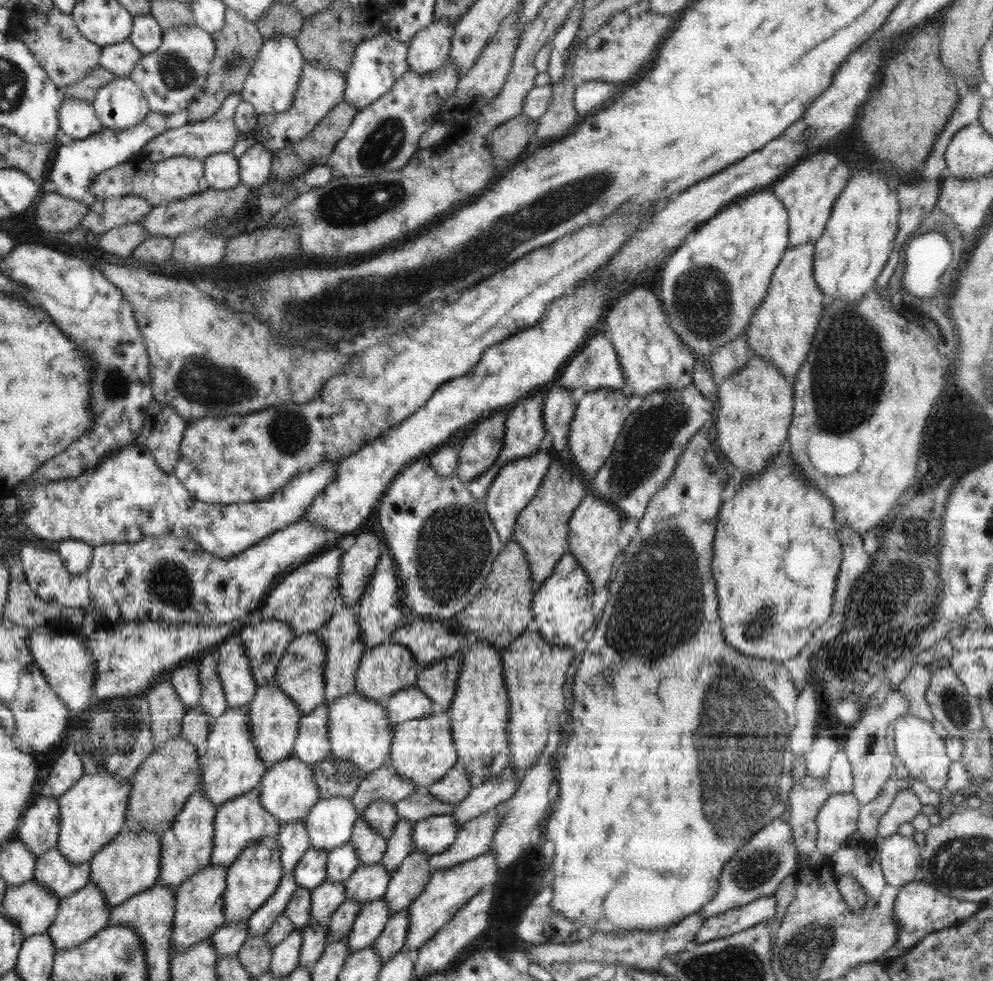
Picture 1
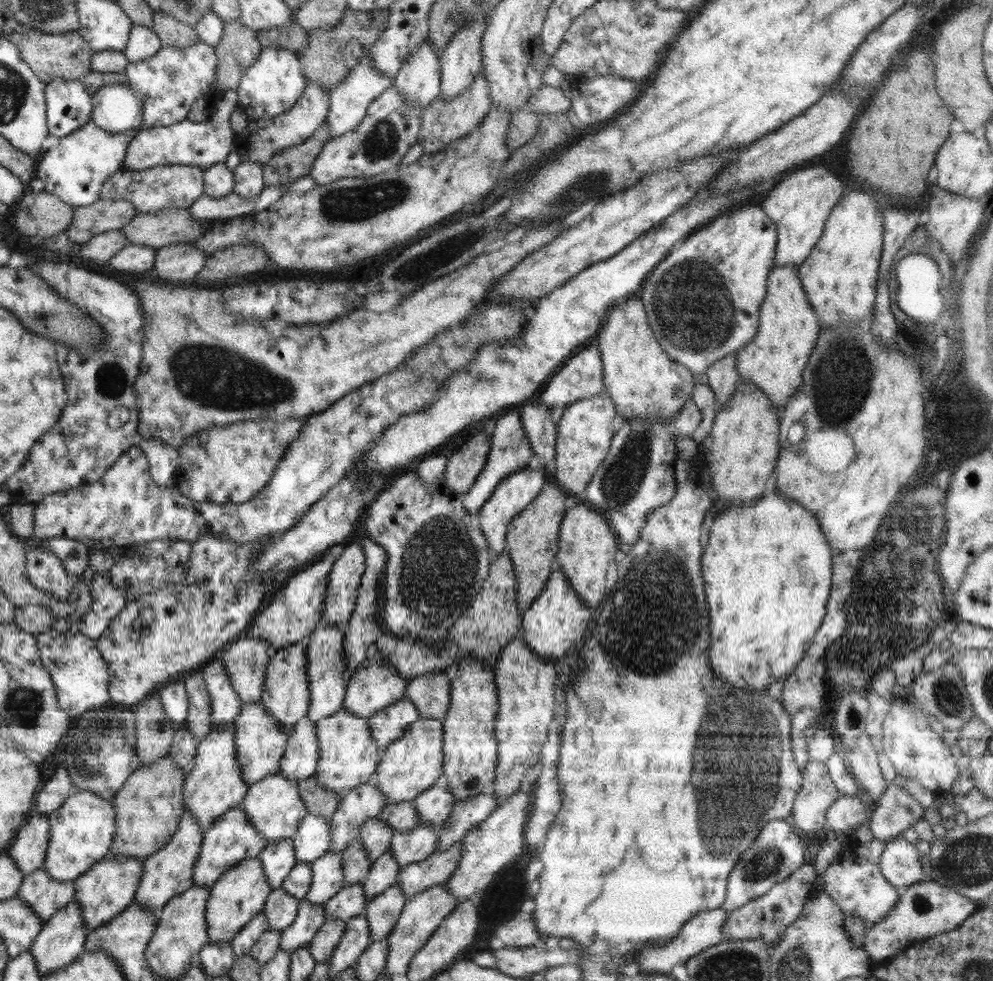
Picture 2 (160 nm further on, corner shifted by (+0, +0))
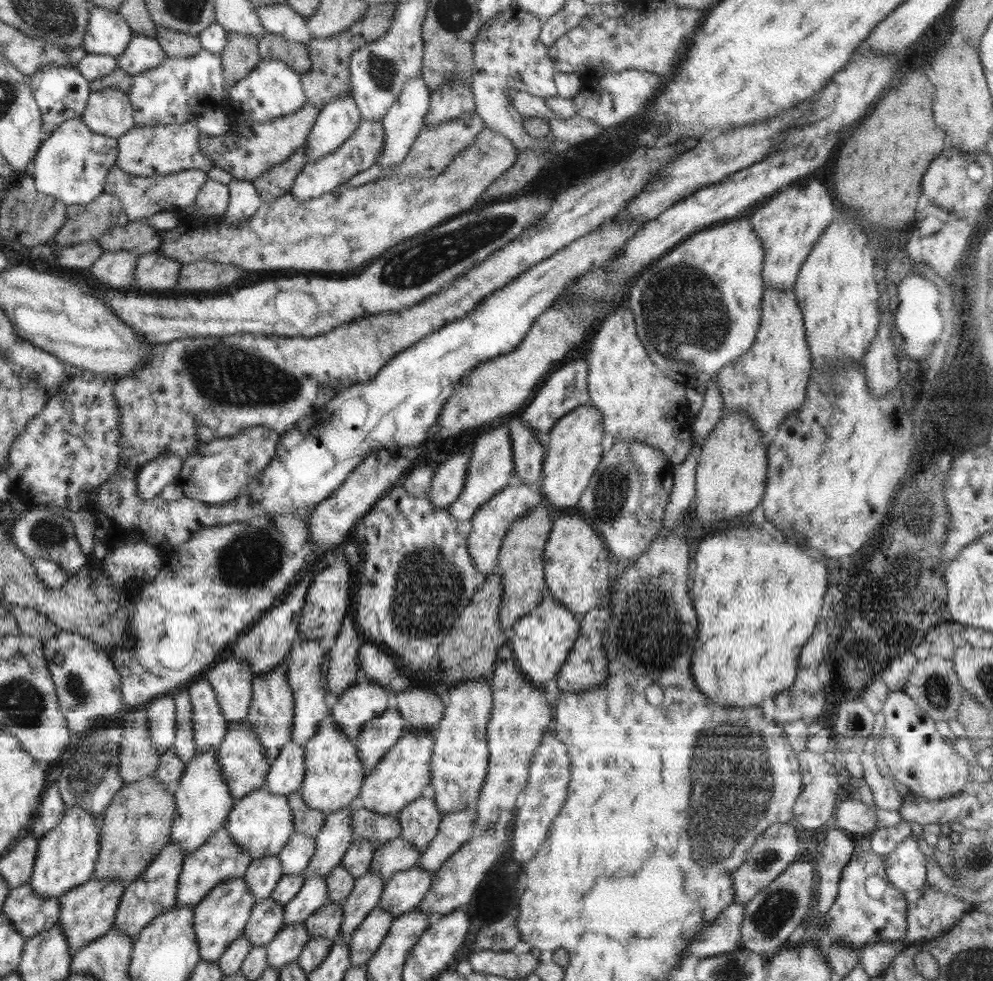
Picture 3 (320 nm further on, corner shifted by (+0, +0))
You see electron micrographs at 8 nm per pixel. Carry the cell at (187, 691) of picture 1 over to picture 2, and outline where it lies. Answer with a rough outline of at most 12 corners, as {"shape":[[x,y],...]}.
{"shape":[[184,682],[170,683],[156,694],[174,729],[190,708]]}

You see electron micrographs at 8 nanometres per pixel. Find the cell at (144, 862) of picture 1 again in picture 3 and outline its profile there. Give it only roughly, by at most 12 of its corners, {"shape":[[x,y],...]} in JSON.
{"shape":[[96,880],[59,896],[69,953],[106,935],[123,880]]}

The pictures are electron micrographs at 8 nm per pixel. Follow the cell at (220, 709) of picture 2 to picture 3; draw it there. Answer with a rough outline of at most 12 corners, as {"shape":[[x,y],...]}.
{"shape":[[202,677],[186,688],[195,752],[219,745],[229,731],[216,693]]}

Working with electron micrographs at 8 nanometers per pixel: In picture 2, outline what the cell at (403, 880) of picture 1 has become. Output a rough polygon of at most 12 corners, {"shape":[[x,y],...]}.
{"shape":[[395,883],[367,904],[371,942],[390,935],[407,900]]}

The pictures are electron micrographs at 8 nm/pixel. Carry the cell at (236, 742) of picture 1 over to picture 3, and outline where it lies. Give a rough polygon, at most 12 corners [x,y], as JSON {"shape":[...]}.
{"shape":[[217,745],[186,765],[170,841],[187,855],[225,826],[235,800]]}

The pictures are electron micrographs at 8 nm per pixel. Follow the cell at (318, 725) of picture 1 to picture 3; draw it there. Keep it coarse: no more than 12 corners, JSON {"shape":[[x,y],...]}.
{"shape":[[285,744],[270,765],[264,787],[274,795],[301,790],[305,750]]}

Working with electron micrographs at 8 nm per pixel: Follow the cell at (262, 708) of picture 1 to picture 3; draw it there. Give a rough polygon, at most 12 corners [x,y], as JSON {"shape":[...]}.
{"shape":[[248,718],[217,745],[234,800],[264,787],[271,763]]}

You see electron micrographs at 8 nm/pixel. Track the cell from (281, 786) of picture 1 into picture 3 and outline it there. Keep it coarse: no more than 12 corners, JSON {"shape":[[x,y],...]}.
{"shape":[[262,787],[235,800],[224,827],[254,859],[295,833],[288,796]]}

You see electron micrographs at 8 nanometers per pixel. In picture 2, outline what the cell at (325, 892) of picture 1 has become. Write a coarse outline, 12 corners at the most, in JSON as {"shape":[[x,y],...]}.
{"shape":[[301,899],[279,949],[296,952],[326,921],[323,904]]}

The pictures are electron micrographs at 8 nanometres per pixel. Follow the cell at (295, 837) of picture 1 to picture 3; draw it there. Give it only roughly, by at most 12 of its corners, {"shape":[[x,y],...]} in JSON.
{"shape":[[277,855],[254,858],[243,879],[257,900],[283,877]]}

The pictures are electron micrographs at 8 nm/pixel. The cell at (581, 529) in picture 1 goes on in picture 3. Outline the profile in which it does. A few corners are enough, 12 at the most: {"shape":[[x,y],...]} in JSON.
{"shape":[[556,513],[547,592],[572,614],[604,603],[613,557],[584,518]]}

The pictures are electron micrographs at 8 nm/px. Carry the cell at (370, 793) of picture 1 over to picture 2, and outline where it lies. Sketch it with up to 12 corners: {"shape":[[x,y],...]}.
{"shape":[[367,783],[346,792],[329,820],[343,852],[388,797]]}

